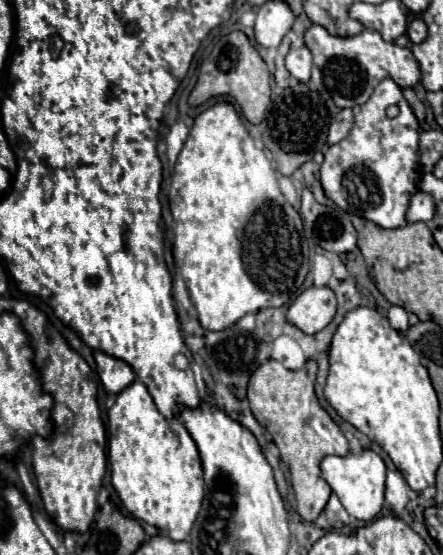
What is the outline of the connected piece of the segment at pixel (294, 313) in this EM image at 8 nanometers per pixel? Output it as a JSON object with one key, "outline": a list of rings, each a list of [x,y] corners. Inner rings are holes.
{"outline":[[[307,288],[303,290],[295,302],[287,310],[287,320],[297,326],[303,334],[317,334],[323,330],[335,316],[335,296],[325,288]]]}

